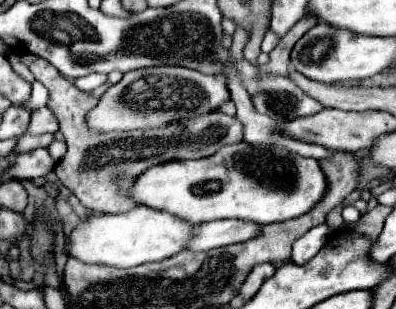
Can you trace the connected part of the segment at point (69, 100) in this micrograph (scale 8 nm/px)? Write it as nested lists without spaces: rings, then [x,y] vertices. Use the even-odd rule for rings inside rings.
[[[23,55],[23,63],[31,69],[37,81],[41,81],[49,89],[47,107],[55,113],[59,121],[59,131],[67,143],[67,155],[57,163],[55,173],[59,181],[89,209],[103,213],[125,213],[135,209],[137,203],[129,197],[129,187],[137,181],[137,177],[159,163],[165,161],[185,161],[185,159],[201,159],[217,153],[221,145],[239,143],[243,139],[243,127],[237,117],[229,117],[221,111],[213,111],[201,115],[197,119],[185,119],[171,123],[161,129],[145,129],[145,131],[129,131],[129,133],[91,133],[85,125],[85,113],[97,105],[97,97],[91,93],[79,91],[69,79],[61,77],[53,65],[37,55]],[[123,173],[121,183],[113,183],[113,175]]]

